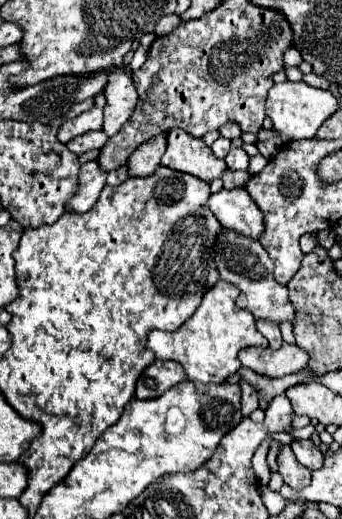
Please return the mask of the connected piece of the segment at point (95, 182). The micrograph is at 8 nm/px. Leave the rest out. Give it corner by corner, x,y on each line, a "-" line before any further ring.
96,160
86,162
78,174
78,192
74,192
74,200
66,204
66,212
76,214
88,212
96,204
104,186
106,186
106,172
100,170

